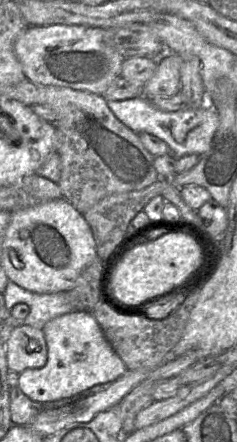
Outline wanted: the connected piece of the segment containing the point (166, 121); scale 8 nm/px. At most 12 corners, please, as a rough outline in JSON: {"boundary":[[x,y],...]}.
{"boundary":[[146,97],[106,101],[135,133],[171,155],[205,154],[220,120],[213,105],[166,112]]}

